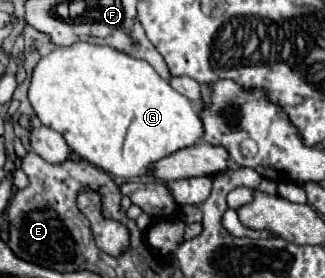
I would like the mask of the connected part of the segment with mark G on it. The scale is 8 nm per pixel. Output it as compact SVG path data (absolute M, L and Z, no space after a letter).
M89 43L57 47L37 63L29 87L29 101L39 121L61 133L81 159L87 159L91 165L121 179L149 175L155 161L191 147L203 137L201 117L185 95L177 93L167 81L163 81L147 61L133 59L111 47Z

